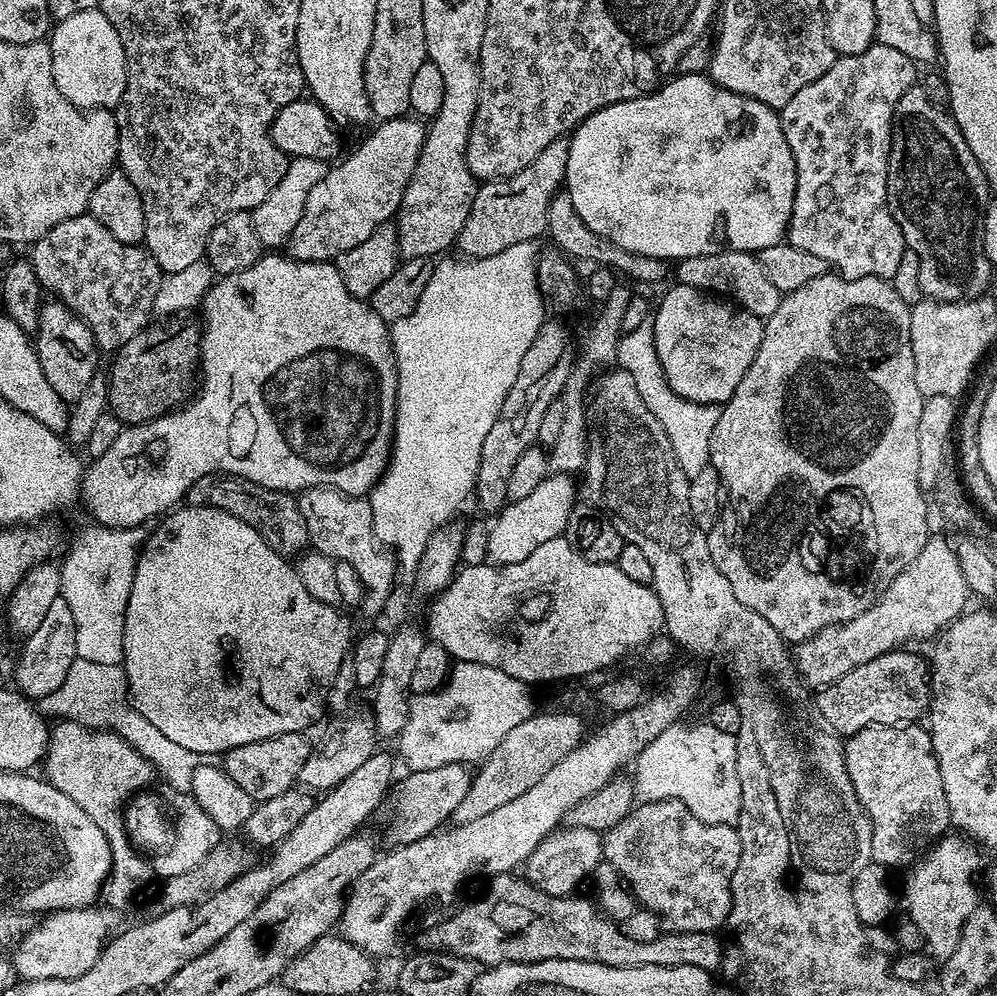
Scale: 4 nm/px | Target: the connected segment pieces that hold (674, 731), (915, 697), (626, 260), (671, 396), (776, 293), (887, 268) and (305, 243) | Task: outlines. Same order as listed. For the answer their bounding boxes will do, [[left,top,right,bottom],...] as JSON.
[[634,722,742,825],[814,650,930,738],[547,194,670,284],[616,319,720,478],[674,251,782,318],[779,42,918,281],[286,119,426,261]]

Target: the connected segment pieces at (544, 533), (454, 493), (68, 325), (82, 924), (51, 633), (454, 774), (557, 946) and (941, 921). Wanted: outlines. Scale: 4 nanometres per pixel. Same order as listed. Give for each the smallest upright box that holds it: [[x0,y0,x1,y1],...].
[[487,474,578,565],[367,240,546,574],[34,303,102,406],[10,908,110,980],[14,597,77,700],[388,764,473,846],[424,874,724,973],[902,835,981,962]]

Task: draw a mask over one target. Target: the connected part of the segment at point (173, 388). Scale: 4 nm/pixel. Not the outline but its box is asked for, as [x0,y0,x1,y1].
[108,318,202,425]

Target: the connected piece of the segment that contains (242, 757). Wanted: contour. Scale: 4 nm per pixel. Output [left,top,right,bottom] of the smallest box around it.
[222,732,314,801]

